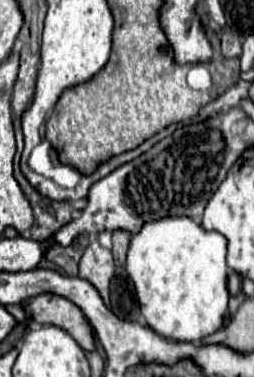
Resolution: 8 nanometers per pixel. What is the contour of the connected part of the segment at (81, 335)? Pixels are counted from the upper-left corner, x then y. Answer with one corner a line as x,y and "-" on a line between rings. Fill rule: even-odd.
45,293
31,301
31,305
25,303
25,307
31,309
35,325
57,325
65,329
85,351
95,351
97,343
93,337
93,329
87,323
81,309
71,303
65,297

